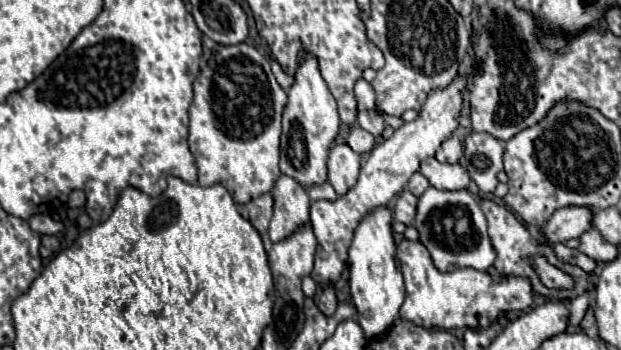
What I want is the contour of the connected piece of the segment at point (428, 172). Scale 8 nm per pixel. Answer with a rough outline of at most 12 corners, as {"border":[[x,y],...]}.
{"border":[[425,158],[419,172],[433,188],[461,190],[469,174],[459,164]]}

